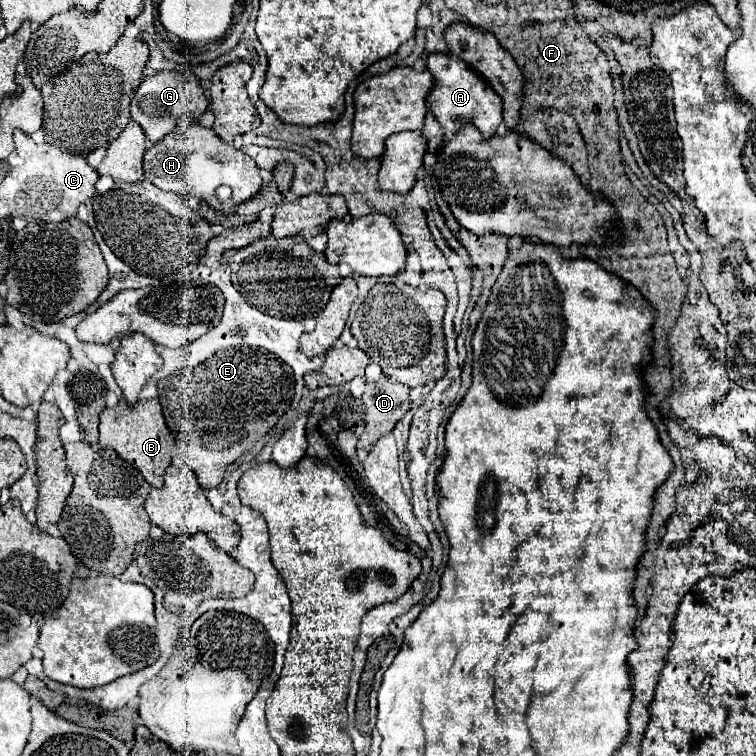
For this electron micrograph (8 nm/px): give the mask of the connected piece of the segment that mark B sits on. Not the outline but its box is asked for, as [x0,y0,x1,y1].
[100,399,176,487]

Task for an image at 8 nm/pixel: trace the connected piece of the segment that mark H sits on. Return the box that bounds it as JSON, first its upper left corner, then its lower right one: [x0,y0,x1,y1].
[144,121,262,213]

